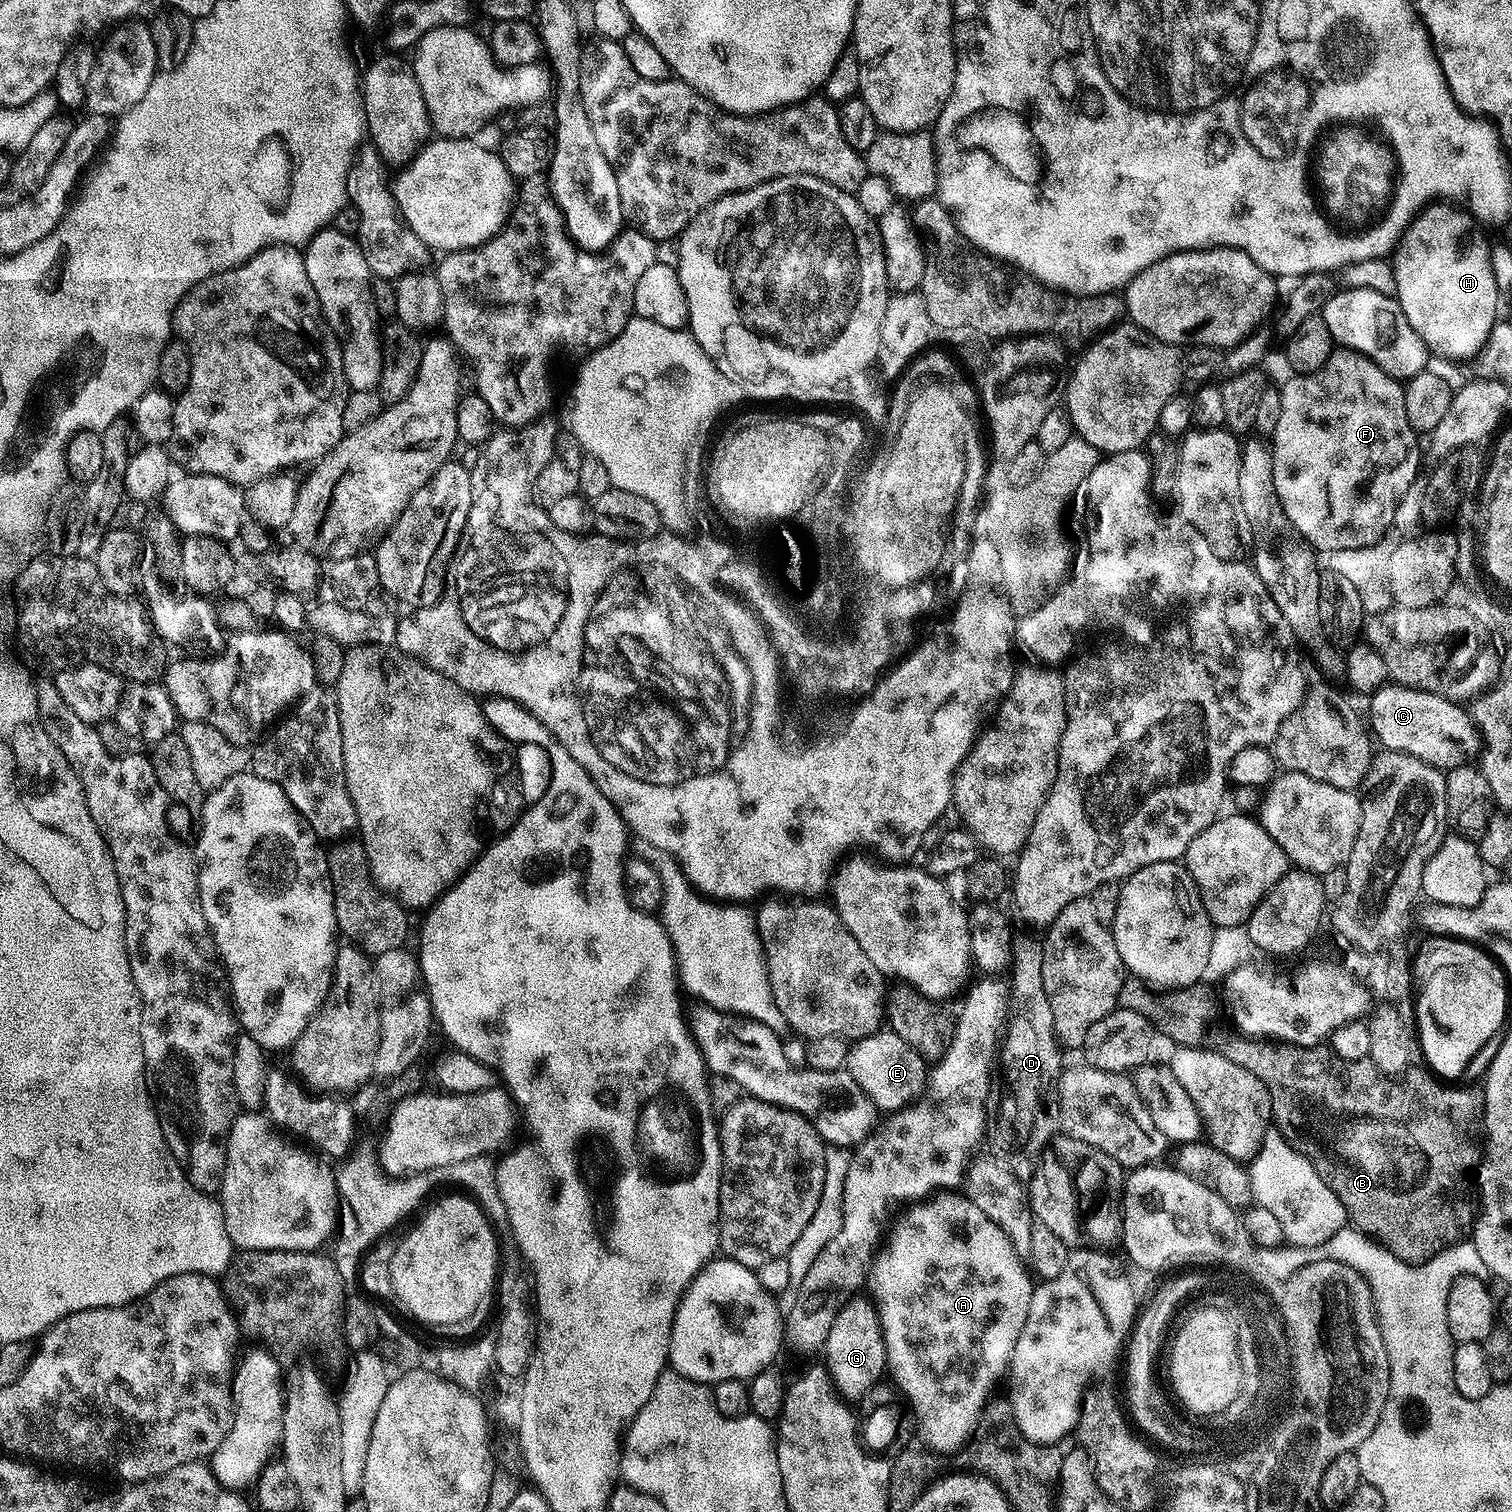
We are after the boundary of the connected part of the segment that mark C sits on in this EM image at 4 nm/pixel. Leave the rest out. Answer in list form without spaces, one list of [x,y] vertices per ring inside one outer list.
[[[1389,682],[1371,693],[1369,700],[1372,701],[1368,704],[1366,720],[1371,735],[1381,749],[1410,754],[1432,768],[1441,770],[1467,765],[1475,750],[1477,753],[1475,725],[1472,724],[1471,717],[1460,710],[1459,703],[1395,682]]]

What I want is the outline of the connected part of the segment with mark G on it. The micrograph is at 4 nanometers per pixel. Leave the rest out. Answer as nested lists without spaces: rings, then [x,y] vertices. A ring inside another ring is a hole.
[[[853,1296],[842,1306],[842,1310],[838,1310],[834,1326],[830,1326],[830,1334],[826,1334],[822,1349],[823,1363],[828,1369],[832,1385],[849,1402],[863,1401],[872,1385],[881,1383],[888,1363],[877,1305],[871,1299],[863,1300],[862,1296]]]

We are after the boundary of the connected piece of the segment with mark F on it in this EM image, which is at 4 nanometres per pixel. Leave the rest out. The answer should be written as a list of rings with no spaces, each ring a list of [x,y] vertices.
[[[1337,347],[1330,358],[1318,370],[1305,376],[1289,375],[1285,384],[1279,385],[1282,394],[1282,411],[1278,417],[1278,426],[1272,431],[1270,447],[1274,462],[1274,490],[1278,490],[1278,498],[1282,502],[1282,510],[1286,510],[1286,518],[1306,538],[1306,542],[1316,549],[1317,553],[1327,554],[1334,550],[1358,550],[1377,544],[1383,536],[1389,535],[1392,523],[1396,520],[1396,511],[1399,510],[1399,500],[1412,488],[1416,475],[1420,472],[1420,444],[1418,433],[1410,426],[1410,418],[1406,418],[1406,398],[1404,384],[1390,374],[1386,374],[1370,358],[1348,348]]]

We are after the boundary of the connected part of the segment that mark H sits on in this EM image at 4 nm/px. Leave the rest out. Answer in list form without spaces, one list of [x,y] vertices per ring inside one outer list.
[[[1433,202],[1417,212],[1391,253],[1396,301],[1402,306],[1402,314],[1406,314],[1406,322],[1414,326],[1414,334],[1422,338],[1433,357],[1441,356],[1444,360],[1471,359],[1480,352],[1490,330],[1498,322],[1496,311],[1500,308],[1502,293],[1494,282],[1494,270],[1490,266],[1492,249],[1483,231],[1485,229],[1476,217],[1463,207],[1452,202]]]

